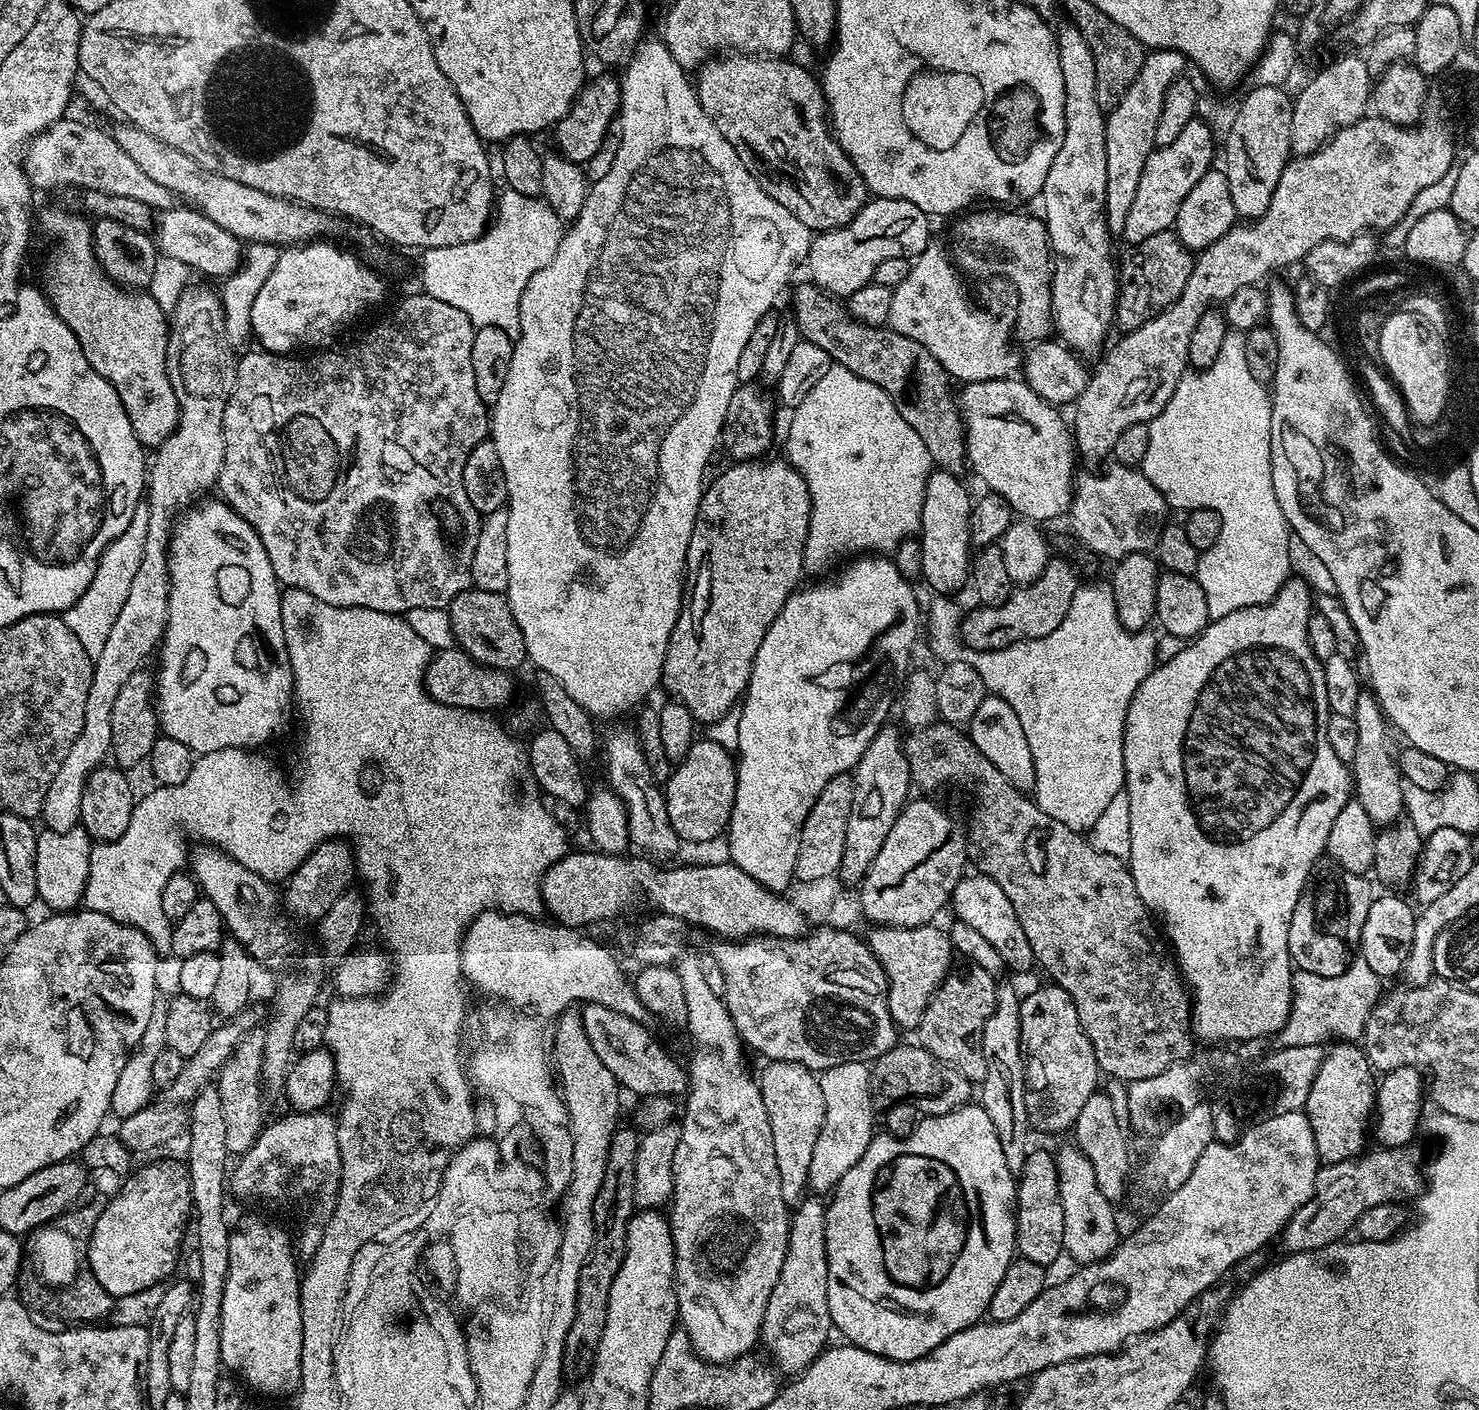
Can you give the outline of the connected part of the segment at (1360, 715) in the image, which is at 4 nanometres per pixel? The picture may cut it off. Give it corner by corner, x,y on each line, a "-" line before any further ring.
1362,690
1358,694
1358,706
1352,715
1358,726
1358,754
1350,761
1350,771
1354,777
1354,798
1366,806
1372,823
1377,826
1395,824
1405,815
1402,792
1402,777
1394,752
1388,749
1388,732
1390,725
1376,701
1376,693

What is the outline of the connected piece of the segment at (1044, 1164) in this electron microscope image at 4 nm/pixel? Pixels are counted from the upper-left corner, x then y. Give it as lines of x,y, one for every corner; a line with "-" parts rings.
1029,1151
1016,1182
1016,1251
1030,1262
1051,1266
1064,1252
1062,1198
1058,1190
1060,1171
1050,1151

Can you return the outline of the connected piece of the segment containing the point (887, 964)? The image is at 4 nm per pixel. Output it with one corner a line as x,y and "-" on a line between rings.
935,923
923,924
917,928
876,926
866,936
868,947
878,958
888,979
888,1012
897,1029
919,1029
921,1014
953,967
952,937
945,929
943,932
936,927

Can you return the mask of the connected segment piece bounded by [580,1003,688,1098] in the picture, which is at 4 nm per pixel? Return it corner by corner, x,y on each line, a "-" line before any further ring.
584,1004
581,1009
583,1029
594,1049
606,1065
606,1070
614,1075
616,1083
636,1094
638,1098
670,1098
685,1095
688,1090
688,1076
685,1067
678,1064
633,1016
611,1010
608,1004

